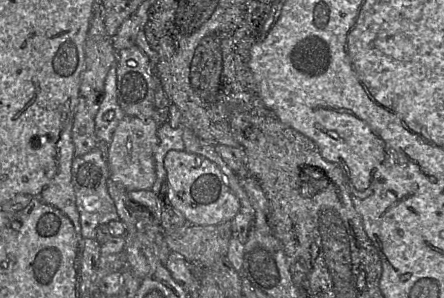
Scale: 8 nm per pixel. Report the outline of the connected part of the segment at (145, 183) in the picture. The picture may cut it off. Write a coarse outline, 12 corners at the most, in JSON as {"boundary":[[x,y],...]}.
{"boundary":[[125,115],[107,146],[109,178],[151,190],[152,119]]}

